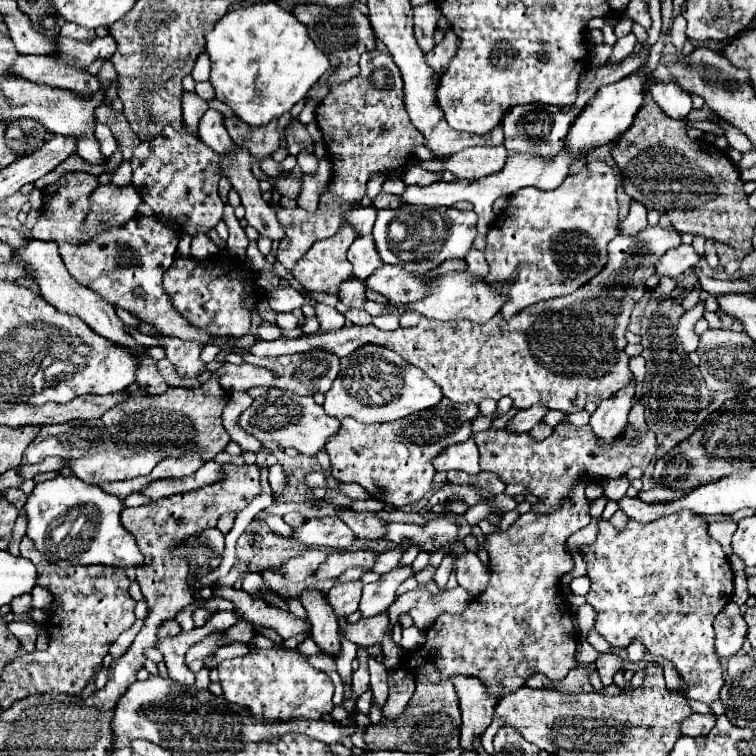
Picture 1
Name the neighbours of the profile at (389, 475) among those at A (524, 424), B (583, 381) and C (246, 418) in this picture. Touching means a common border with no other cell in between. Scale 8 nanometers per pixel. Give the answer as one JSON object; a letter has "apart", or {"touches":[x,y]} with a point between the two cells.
{"A":"apart","B":{"touches":[459,403]},"C":{"touches":[332,435]}}

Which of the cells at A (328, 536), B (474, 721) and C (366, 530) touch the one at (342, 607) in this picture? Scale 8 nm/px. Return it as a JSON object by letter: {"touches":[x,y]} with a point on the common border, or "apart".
{"A":"apart","B":"apart","C":"apart"}

